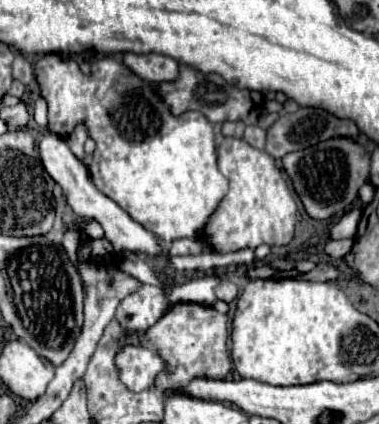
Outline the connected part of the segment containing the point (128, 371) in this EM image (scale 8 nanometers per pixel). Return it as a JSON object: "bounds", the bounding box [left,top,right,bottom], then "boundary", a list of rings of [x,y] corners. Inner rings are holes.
{"bounds":[116,343,166,391],"boundary":[[[126,343],[120,345],[122,349],[116,357],[116,365],[120,369],[120,381],[130,391],[148,389],[154,383],[156,373],[166,367],[164,359],[144,347],[126,347]]]}

